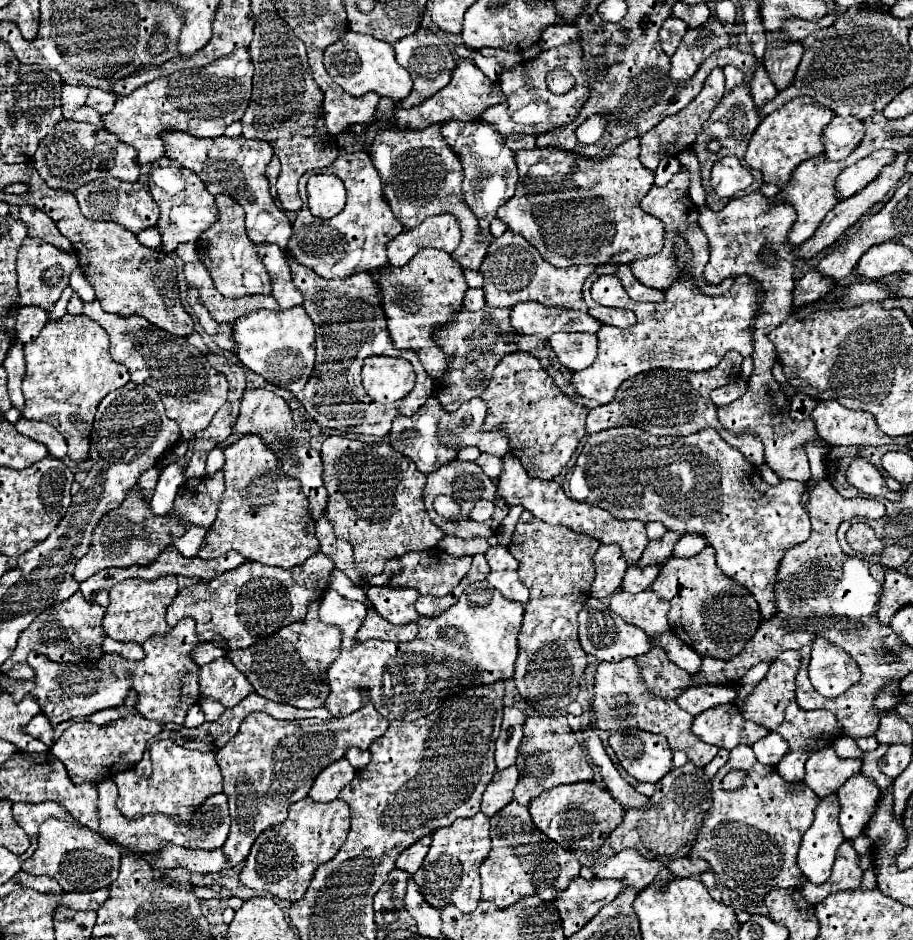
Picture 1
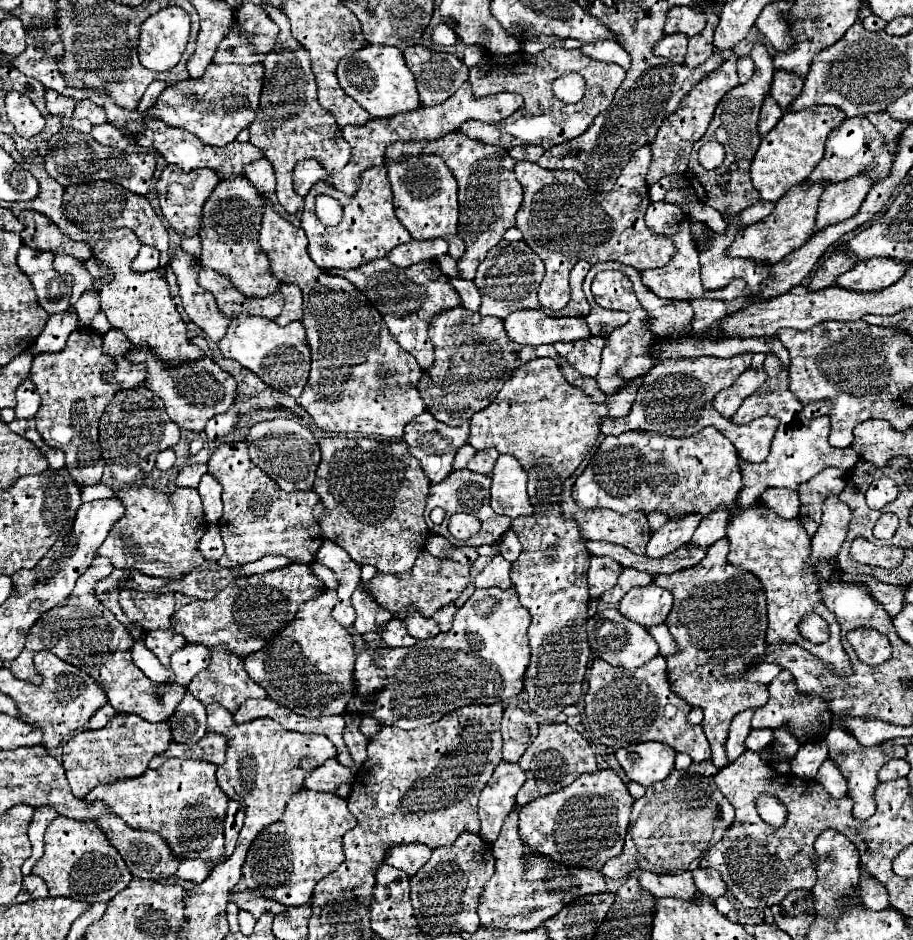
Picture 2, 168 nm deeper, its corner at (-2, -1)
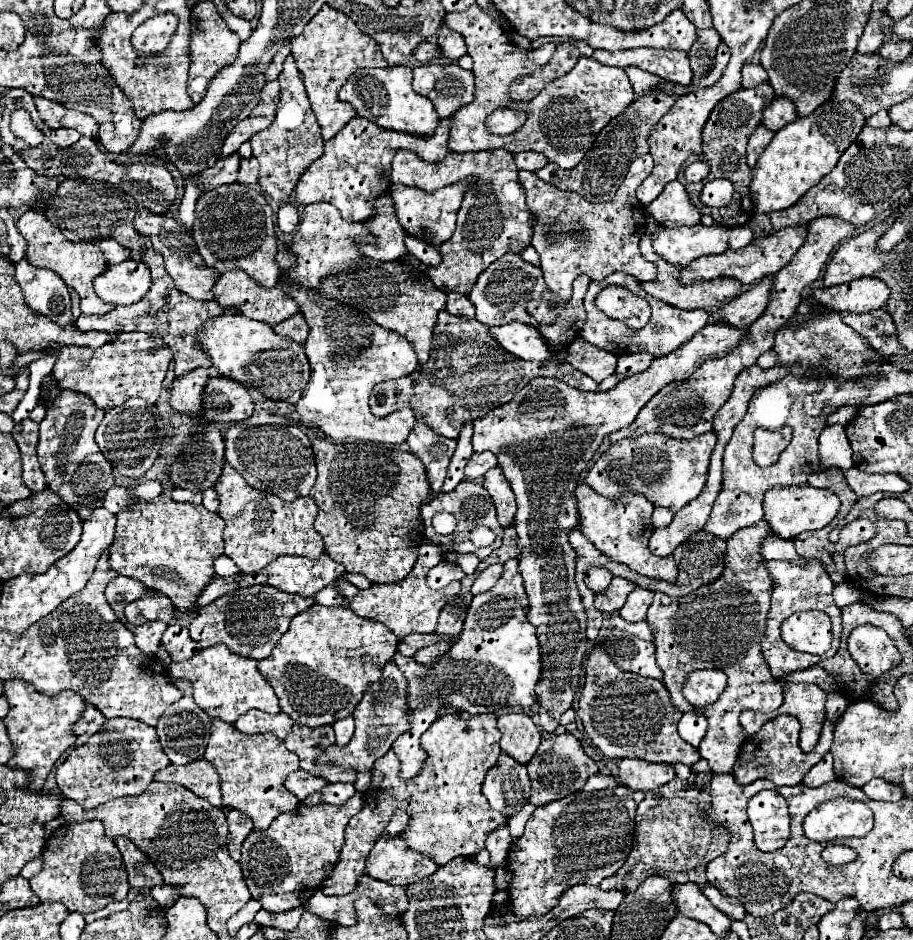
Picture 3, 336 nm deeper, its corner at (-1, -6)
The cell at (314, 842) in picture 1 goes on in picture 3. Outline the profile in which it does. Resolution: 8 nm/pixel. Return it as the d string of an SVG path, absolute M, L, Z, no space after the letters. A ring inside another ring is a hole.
M360 792L342 806L332 806L332 804L304 806L304 804L298 804L294 810L278 814L266 830L252 832L242 844L242 858L240 858L242 874L244 874L244 880L248 884L252 898L260 900L262 908L270 910L270 912L288 912L292 908L306 904L306 900L314 894L314 890L320 888L328 866L334 866L338 862L340 848L344 846L344 830L346 830L350 818L360 812L360 808L362 808L362 794Z

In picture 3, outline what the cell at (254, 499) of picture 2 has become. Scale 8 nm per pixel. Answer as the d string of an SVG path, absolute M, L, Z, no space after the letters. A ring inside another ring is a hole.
M228 462L224 464L224 470L214 488L220 498L218 514L226 522L224 552L234 560L242 574L258 572L284 554L318 558L324 552L322 536L314 530L314 518L318 514L318 508L310 496L296 498L294 502L284 502L274 494L260 492L248 486L242 474L234 470Z

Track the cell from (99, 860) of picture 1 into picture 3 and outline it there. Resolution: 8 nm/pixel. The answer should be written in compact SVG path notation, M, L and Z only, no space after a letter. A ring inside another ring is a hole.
M100 820L66 822L42 850L44 866L30 878L30 886L42 902L62 902L70 912L96 912L114 900L124 900L130 884L122 856L110 836L104 834Z

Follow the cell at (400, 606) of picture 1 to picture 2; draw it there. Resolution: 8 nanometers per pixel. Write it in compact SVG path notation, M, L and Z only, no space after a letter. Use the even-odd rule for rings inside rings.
M409 613L409 617L403 617L409 633L421 641L439 635L439 625L433 619L425 619L425 617L417 617L417 613Z

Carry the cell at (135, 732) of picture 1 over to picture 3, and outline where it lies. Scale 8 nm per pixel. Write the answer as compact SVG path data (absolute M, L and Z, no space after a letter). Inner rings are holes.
M112 718L86 744L72 748L64 764L56 768L56 782L64 798L76 800L82 808L94 808L112 798L142 794L154 772L164 766L168 766L168 756L160 746L156 728L132 718Z

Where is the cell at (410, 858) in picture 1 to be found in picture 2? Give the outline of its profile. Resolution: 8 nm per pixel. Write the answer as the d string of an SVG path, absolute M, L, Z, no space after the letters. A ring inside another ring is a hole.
M419 843L413 845L393 845L385 851L385 863L405 871L409 877L413 877L431 857L431 849Z

